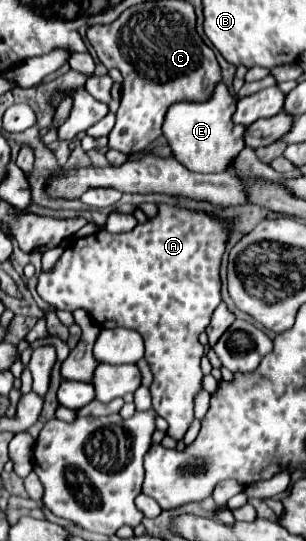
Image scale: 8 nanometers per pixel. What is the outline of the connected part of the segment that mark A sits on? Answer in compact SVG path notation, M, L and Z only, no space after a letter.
M157 204L159 212L145 224L137 224L131 232L109 234L99 230L89 238L77 238L65 248L63 256L57 260L53 270L41 272L37 282L37 294L57 310L85 308L89 316L101 326L109 328L113 322L121 328L131 328L139 332L145 340L145 360L153 372L153 382L149 386L153 396L153 410L169 422L167 434L181 440L193 420L193 396L201 388L201 366L199 360L205 348L199 342L199 334L211 322L213 310L221 304L221 260L227 242L233 234L233 224L229 220L219 220L215 214L205 210L189 210L185 206Z

